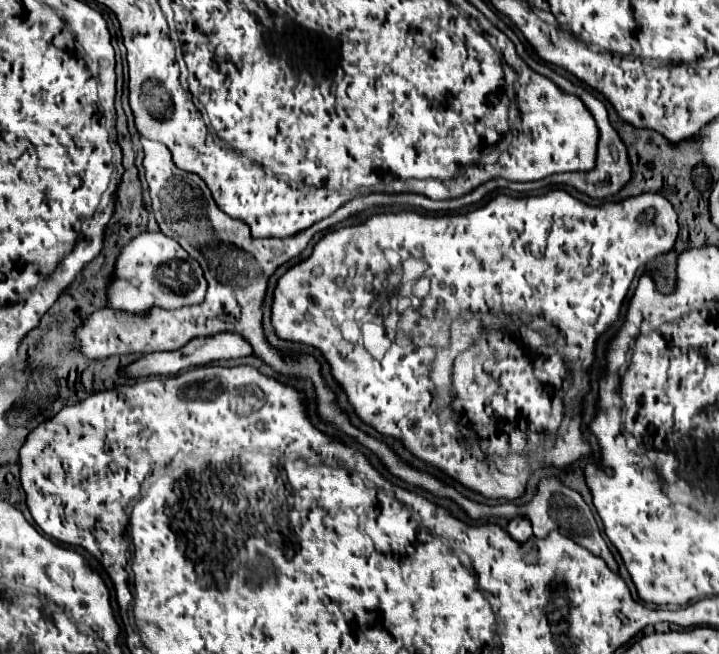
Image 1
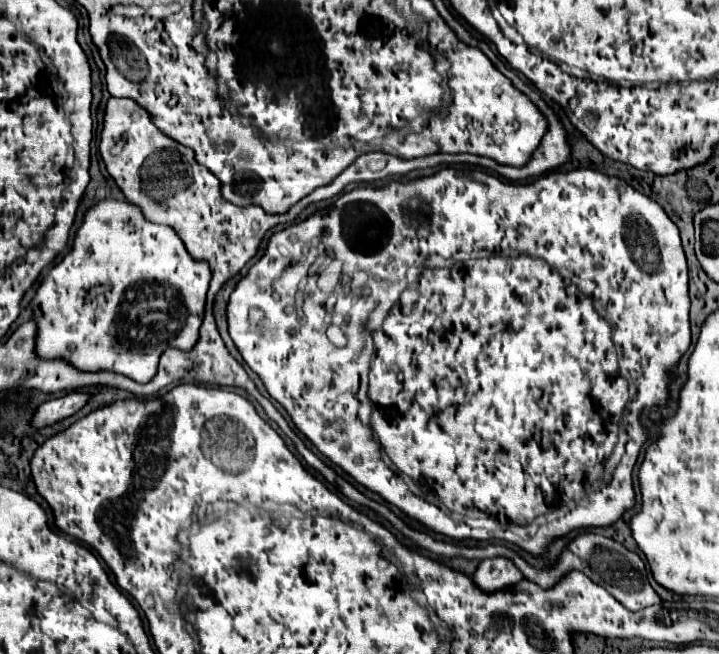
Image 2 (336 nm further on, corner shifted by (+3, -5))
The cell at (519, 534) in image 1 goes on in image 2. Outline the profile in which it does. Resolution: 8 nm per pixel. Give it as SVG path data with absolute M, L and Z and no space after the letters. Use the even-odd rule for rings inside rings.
M491 558L491 560L479 562L471 580L479 586L479 590L495 592L511 586L513 582L523 580L523 576L515 566L511 566L507 558Z

